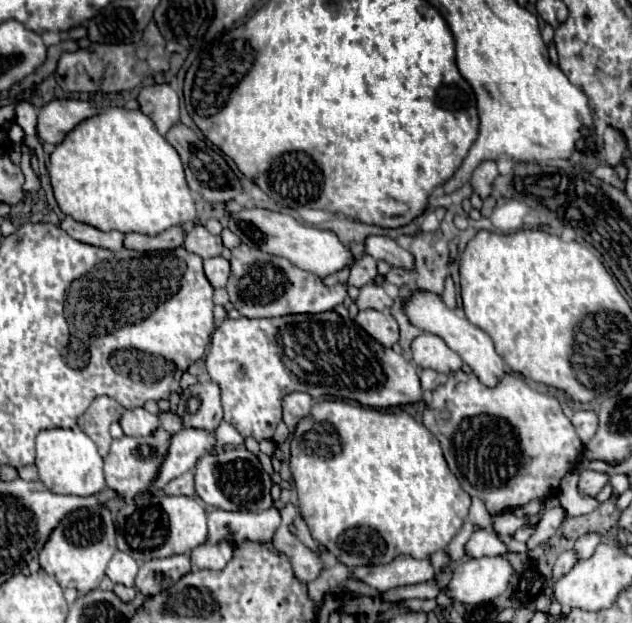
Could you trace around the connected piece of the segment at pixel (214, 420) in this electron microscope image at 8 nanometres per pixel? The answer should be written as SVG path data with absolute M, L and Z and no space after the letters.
M198 382L180 394L176 414L186 428L214 432L222 422L220 390L214 382Z

